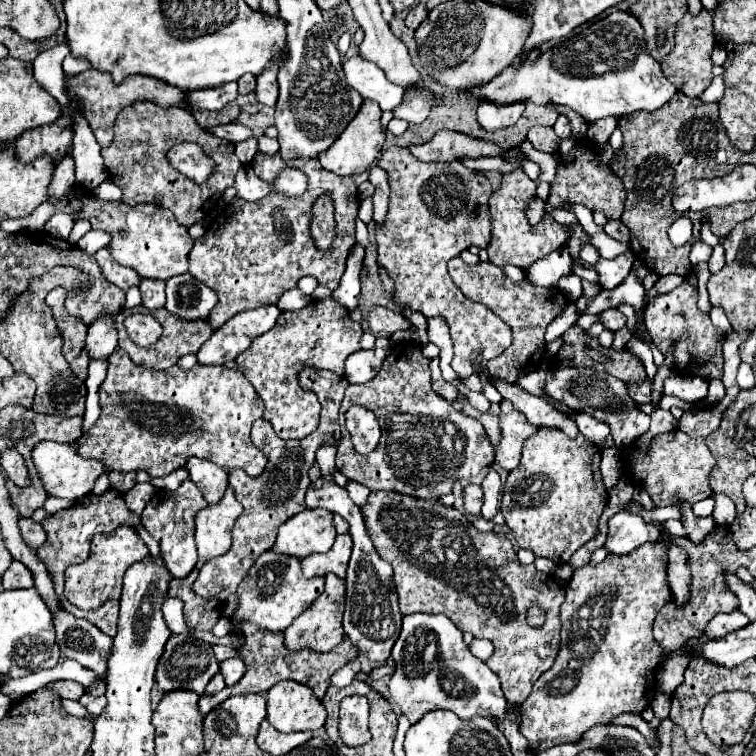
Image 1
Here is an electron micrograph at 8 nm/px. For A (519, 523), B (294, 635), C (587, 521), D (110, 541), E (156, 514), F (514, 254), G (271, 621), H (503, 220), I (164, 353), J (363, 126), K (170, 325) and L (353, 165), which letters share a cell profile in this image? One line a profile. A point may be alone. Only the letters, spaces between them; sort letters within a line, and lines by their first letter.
A C
B
D
E
F H
G
I K
J L

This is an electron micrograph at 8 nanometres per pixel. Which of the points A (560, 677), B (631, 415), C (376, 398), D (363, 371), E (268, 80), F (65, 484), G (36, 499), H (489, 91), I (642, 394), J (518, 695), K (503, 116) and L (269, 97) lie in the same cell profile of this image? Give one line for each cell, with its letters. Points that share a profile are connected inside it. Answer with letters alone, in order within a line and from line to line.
A
B
C
D
E L
F
G
H
I
J
K

